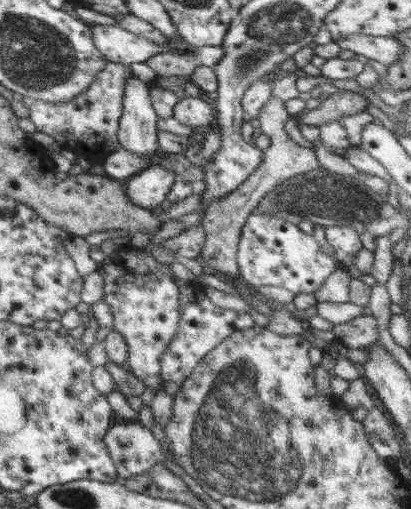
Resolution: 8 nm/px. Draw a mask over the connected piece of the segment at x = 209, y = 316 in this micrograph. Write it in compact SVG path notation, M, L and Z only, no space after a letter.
M177 279L177 289L180 293L181 320L178 322L173 340L166 346L160 358L160 375L163 382L185 382L204 356L223 339L231 336L235 331L251 328L254 325L249 313L215 305L205 295L204 287L200 284L194 285Z

